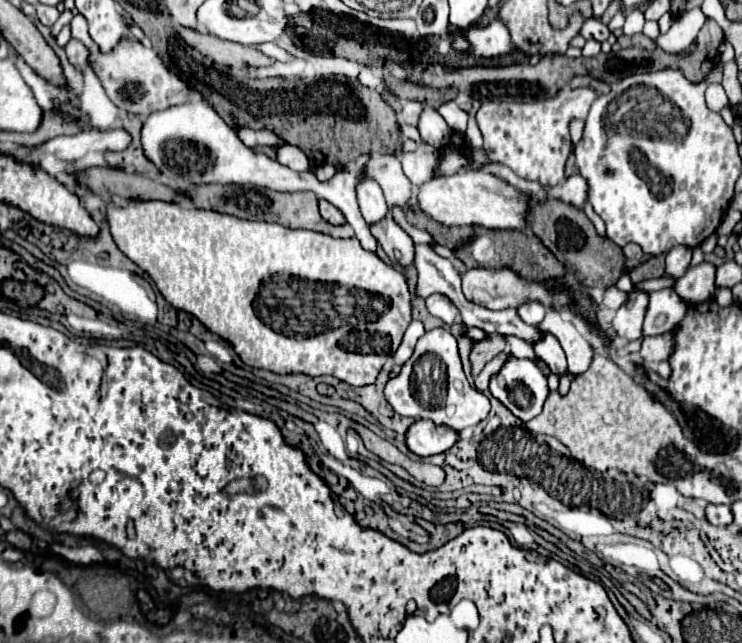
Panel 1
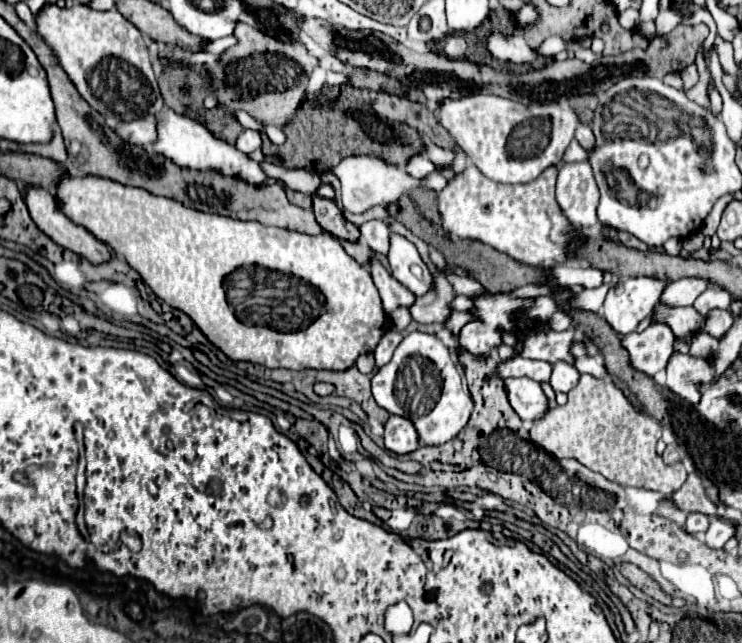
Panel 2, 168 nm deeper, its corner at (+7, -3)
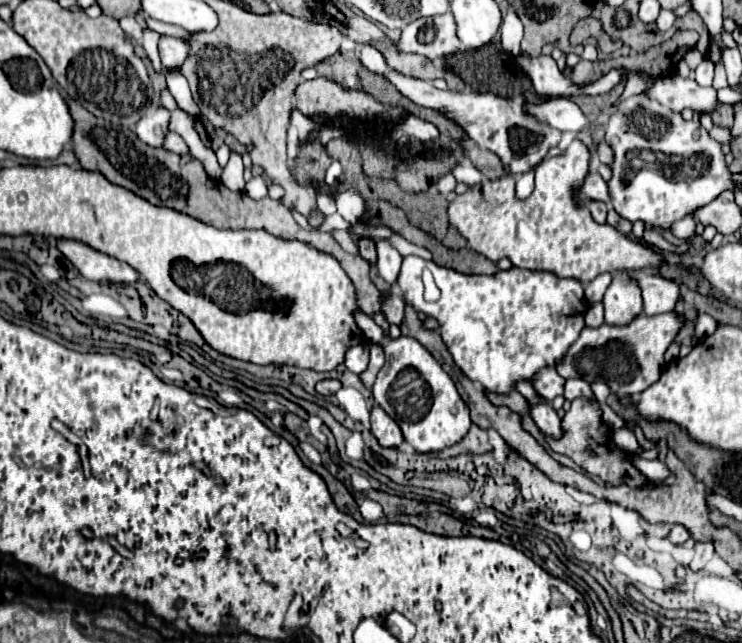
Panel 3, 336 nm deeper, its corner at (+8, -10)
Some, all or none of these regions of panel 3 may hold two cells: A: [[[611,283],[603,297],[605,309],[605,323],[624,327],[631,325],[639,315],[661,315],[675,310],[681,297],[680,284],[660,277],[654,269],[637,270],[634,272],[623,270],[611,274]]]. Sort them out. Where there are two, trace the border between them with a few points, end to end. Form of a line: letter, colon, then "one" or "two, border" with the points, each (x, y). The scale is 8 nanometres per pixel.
A: two, border (634, 272), (632, 276), (641, 291), (643, 313)

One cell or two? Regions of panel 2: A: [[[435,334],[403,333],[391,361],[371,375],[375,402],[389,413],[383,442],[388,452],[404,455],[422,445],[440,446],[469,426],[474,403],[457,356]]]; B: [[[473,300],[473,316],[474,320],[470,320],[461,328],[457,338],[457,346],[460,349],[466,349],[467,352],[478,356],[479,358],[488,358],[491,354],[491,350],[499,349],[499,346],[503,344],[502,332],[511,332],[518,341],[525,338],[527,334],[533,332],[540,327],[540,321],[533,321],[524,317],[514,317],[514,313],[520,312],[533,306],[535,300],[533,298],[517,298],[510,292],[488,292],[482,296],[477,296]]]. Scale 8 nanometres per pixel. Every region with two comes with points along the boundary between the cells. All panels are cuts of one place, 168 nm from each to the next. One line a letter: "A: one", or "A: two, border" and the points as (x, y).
A: two, border (389, 415), (394, 413), (406, 417), (414, 427), (418, 435), (418, 441), (422, 444)
B: one

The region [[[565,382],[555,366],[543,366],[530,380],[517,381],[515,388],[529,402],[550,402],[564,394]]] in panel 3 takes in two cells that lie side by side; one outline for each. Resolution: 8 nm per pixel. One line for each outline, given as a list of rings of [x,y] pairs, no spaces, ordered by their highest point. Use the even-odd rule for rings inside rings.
[[[543,366],[532,375],[529,382],[534,387],[536,393],[544,398],[545,402],[550,402],[556,396],[564,394],[566,379],[563,379],[558,374],[555,366]]]
[[[529,380],[517,381],[515,388],[529,402],[545,402],[544,398],[536,393]]]

